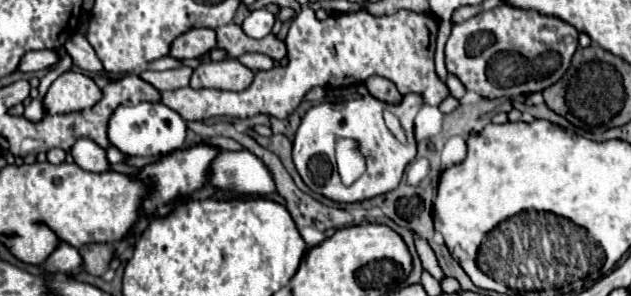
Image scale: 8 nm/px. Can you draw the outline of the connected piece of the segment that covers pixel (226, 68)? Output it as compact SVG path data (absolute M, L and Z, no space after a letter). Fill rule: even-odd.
M237 59L217 61L217 63L201 63L191 77L193 89L229 89L229 91L243 91L253 83L255 73L239 63Z

